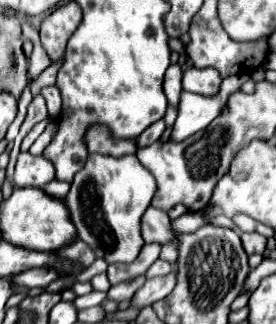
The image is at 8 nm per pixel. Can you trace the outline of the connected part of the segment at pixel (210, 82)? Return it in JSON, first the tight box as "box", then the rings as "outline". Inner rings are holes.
{"box":[182,67,222,95],"outline":[[[190,67],[184,71],[182,89],[198,93],[198,95],[216,95],[220,91],[220,83],[222,83],[222,75],[216,69]]]}

